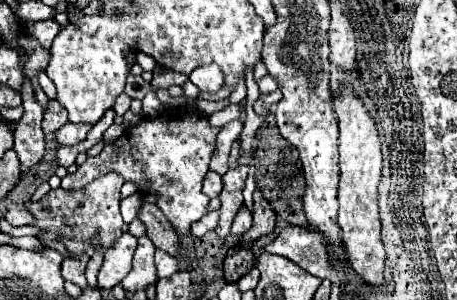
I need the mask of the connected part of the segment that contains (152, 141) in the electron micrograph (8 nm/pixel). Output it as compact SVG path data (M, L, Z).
M172 110L166 116L142 120L138 126L128 128L122 138L106 144L98 156L86 158L74 174L62 178L62 188L80 190L102 174L116 172L124 176L124 180L136 182L142 194L156 194L158 208L172 222L172 226L182 234L190 234L190 224L198 222L206 214L210 202L202 192L202 180L208 172L218 132L220 128L208 126L206 114L196 116L196 112L184 114L182 110Z

